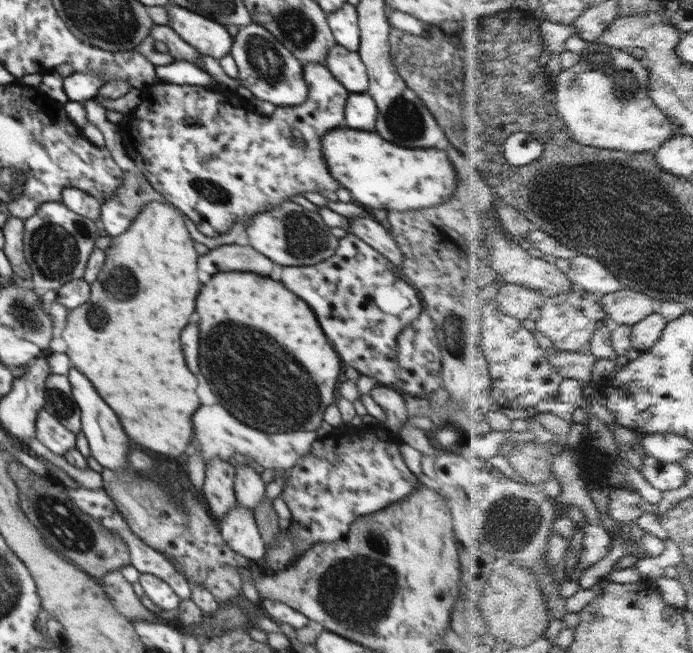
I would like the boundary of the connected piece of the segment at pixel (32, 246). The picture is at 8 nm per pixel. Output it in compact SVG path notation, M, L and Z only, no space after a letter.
M44 202L33 216L24 221L23 251L31 268L33 283L38 291L58 290L67 282L83 276L90 253L95 249L96 238L102 232L96 228L96 221L75 214L61 202Z

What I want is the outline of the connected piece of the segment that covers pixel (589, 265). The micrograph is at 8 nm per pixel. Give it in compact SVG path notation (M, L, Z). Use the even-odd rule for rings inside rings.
M578 254L571 259L569 277L577 286L604 296L625 288L622 280L616 276L601 260L593 256Z

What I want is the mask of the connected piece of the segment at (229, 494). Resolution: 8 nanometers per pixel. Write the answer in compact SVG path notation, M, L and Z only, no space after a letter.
M212 459L205 466L203 500L207 505L210 516L216 521L222 520L224 513L236 505L234 483L236 466L224 459Z

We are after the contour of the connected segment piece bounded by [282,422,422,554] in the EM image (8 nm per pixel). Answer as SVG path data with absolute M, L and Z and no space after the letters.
M380 422L363 425L360 428L333 430L330 435L313 442L310 452L306 452L289 469L290 479L285 482L282 497L291 512L288 532L298 539L299 552L310 551L312 545L332 542L348 534L350 523L360 515L374 514L412 493L420 480L405 464L402 458L403 440L394 432L388 432Z

